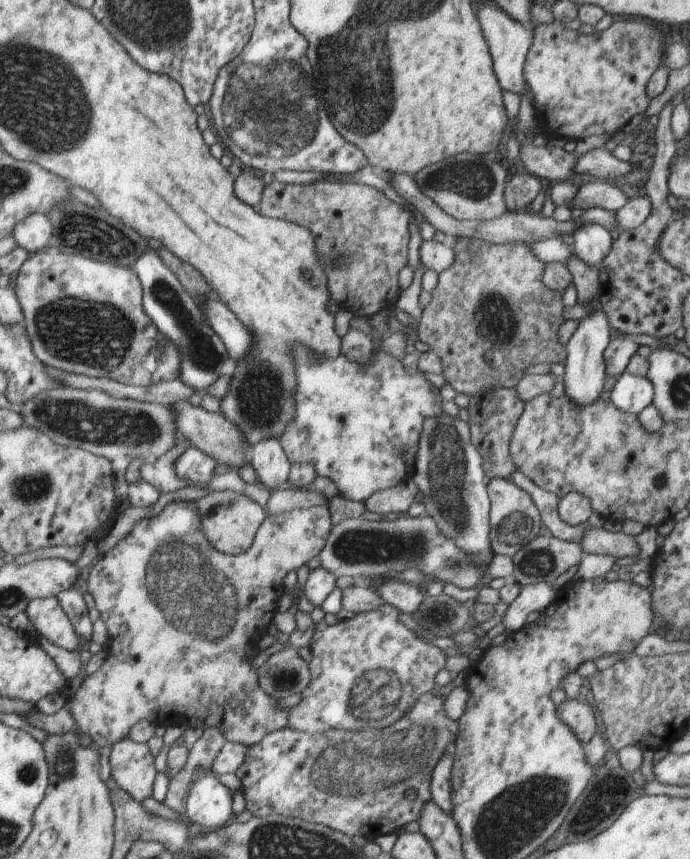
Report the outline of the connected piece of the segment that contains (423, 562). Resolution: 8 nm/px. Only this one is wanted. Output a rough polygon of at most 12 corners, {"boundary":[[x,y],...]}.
{"boundary":[[428,514],[351,518],[319,552],[339,576],[417,569],[474,590],[484,568]]}

